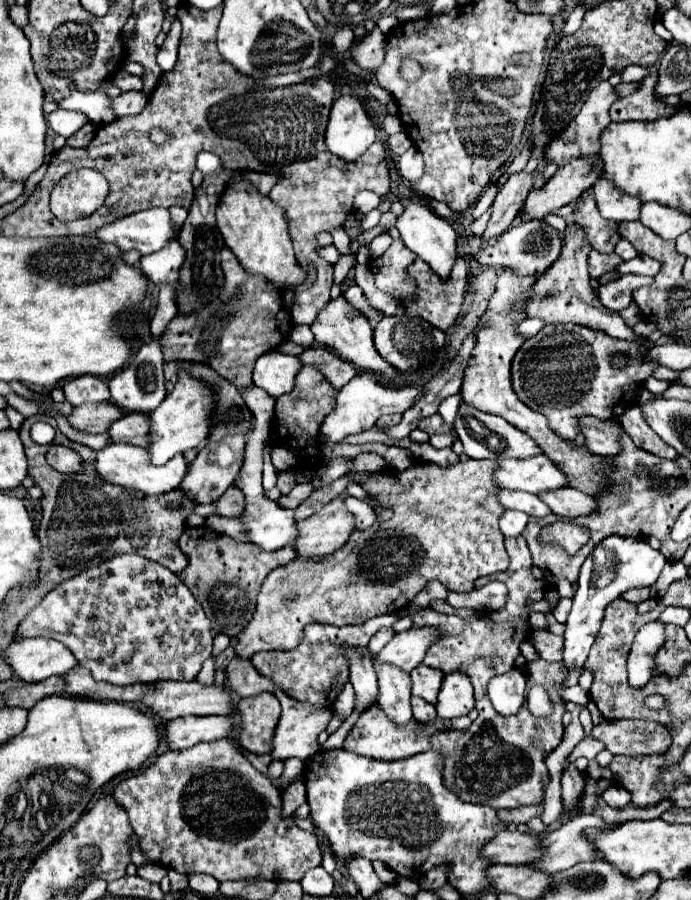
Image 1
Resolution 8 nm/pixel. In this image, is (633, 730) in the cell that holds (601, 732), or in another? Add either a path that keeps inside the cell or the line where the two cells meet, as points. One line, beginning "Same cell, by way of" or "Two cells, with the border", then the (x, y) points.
Same cell, by way of (617, 730)

